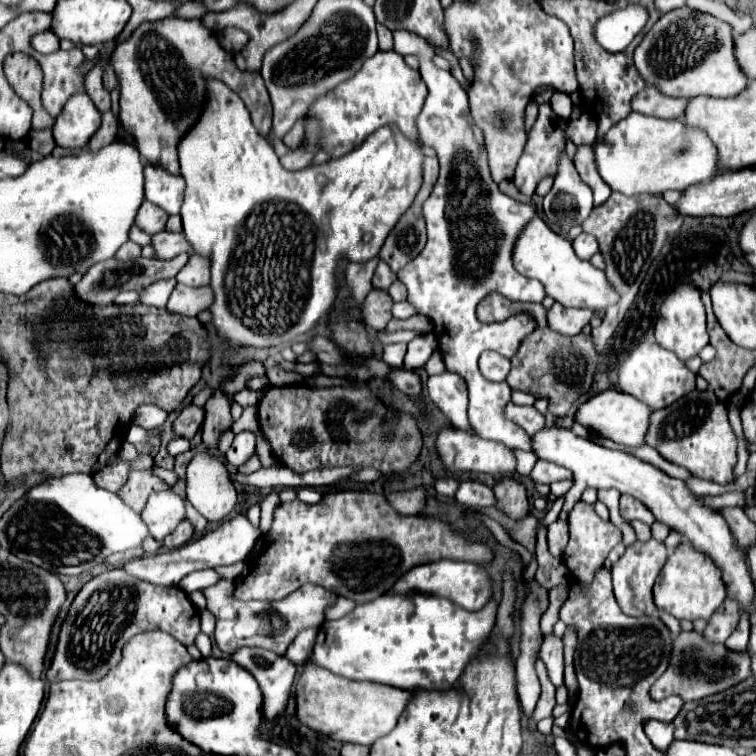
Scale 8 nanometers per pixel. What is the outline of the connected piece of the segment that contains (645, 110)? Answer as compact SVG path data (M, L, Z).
M645 86L639 94L635 94L635 98L631 100L631 108L639 114L647 114L647 116L655 116L655 118L681 118L685 112L687 100L683 98L669 98L659 94L659 90L655 90L653 86Z

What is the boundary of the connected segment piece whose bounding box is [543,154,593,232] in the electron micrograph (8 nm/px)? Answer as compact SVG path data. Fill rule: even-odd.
M567 154L559 160L559 172L551 192L545 196L543 210L545 216L563 232L583 224L593 210L593 192L583 180L579 180L579 174Z

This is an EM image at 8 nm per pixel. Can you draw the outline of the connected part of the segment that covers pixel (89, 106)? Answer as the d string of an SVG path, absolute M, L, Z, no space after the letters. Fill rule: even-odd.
M83 92L71 98L53 126L53 138L63 148L85 148L89 138L101 126L101 114Z

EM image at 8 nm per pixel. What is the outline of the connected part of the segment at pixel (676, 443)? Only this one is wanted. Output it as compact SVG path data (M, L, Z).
M693 390L667 408L651 414L645 444L653 446L665 460L687 468L693 476L717 484L733 482L733 466L737 462L737 438L727 420L725 402L719 402L711 390Z

